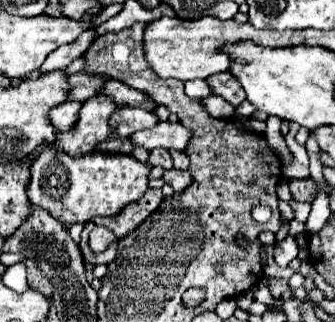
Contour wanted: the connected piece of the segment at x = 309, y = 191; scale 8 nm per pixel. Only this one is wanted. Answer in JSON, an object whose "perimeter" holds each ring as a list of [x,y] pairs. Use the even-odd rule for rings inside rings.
{"perimeter":[[[312,178],[306,180],[288,180],[288,186],[292,190],[294,200],[298,202],[312,202],[318,196],[318,186]]]}

